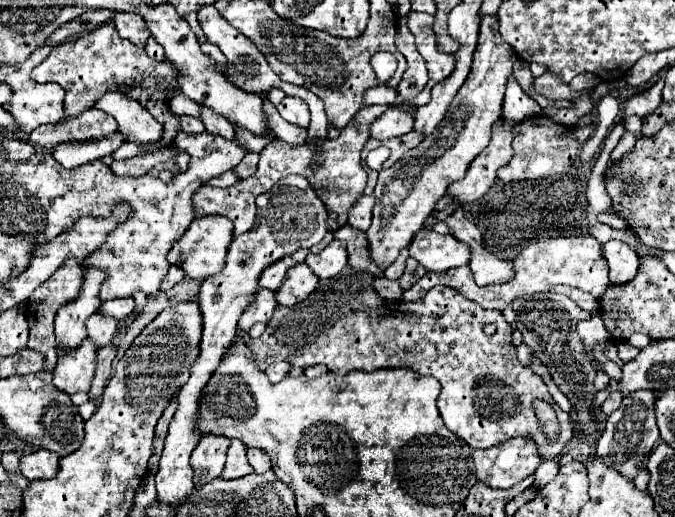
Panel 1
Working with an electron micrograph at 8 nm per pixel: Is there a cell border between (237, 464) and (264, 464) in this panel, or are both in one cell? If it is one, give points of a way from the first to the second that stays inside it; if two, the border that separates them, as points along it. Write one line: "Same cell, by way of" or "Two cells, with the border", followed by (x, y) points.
Two cells, with the border (248, 447), (247, 459), (250, 463), (250, 466), (252, 466), (253, 468), (253, 473)

